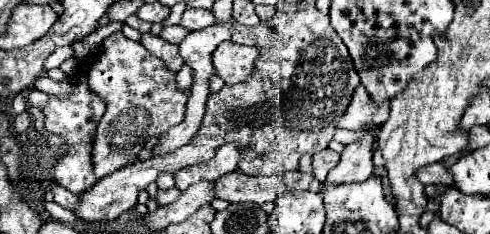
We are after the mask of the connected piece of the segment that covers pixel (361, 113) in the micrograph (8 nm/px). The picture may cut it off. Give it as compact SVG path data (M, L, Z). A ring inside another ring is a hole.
M357 87L353 101L345 113L345 117L341 117L341 121L337 123L341 129L353 129L359 131L365 125L383 125L385 119L389 119L389 101L385 103L375 103L373 99L369 99L369 93L365 87Z

